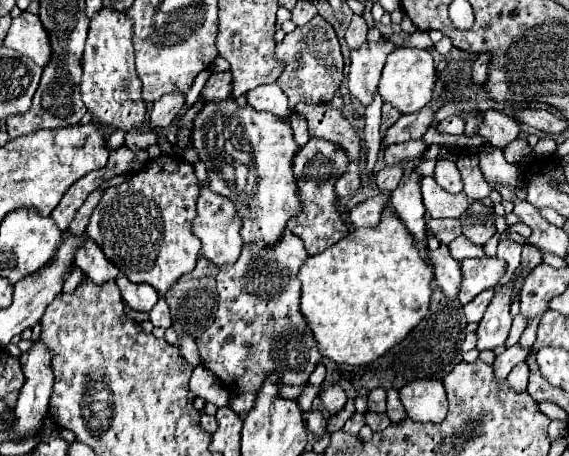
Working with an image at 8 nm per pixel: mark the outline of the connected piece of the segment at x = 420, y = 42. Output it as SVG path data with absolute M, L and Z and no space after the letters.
M417 30L412 35L410 35L402 46L403 48L412 47L419 49L427 49L433 47L434 44L430 40L429 34L426 31Z

